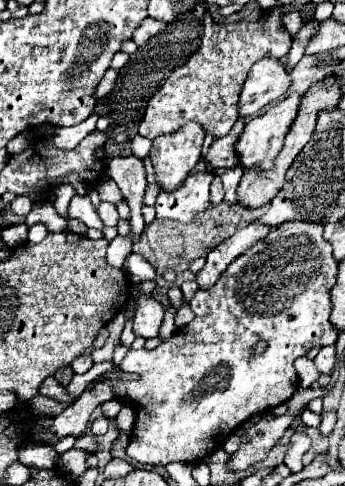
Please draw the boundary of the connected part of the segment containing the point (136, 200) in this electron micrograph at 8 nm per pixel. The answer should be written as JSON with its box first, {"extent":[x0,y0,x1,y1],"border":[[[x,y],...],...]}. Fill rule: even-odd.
{"extent":[107,156,147,234],"border":[[[137,156],[129,158],[111,158],[107,164],[107,172],[111,178],[117,182],[121,188],[129,208],[131,208],[131,228],[135,234],[143,232],[145,220],[141,216],[141,206],[143,206],[143,194],[147,188],[147,174],[143,160]]]}

